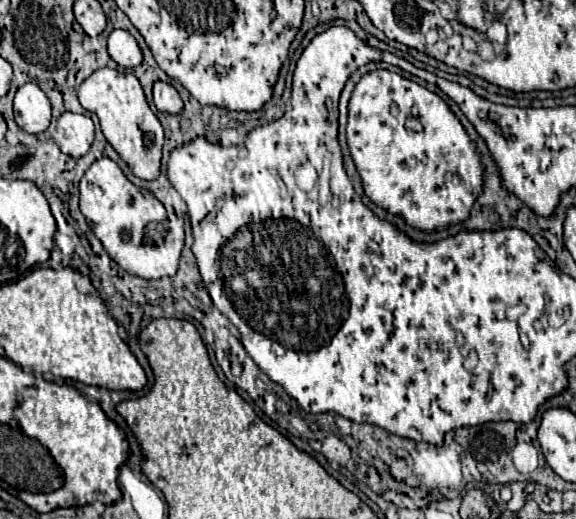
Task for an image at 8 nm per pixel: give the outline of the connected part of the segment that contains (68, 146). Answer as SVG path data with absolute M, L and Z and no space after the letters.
M64 112L58 118L54 142L58 144L58 148L64 154L68 154L72 158L82 158L94 142L94 122L92 122L92 118L88 118L84 114Z

